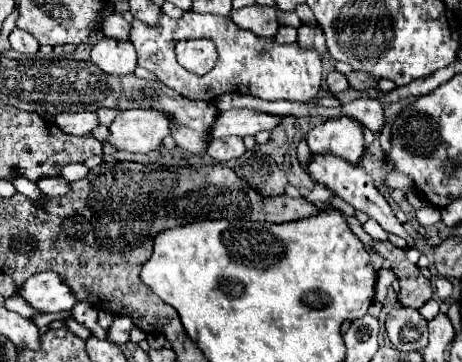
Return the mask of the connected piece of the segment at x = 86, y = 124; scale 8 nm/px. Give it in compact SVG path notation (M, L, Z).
M78 112L78 114L58 114L54 124L72 136L88 136L94 128L98 128L98 118L92 112Z

